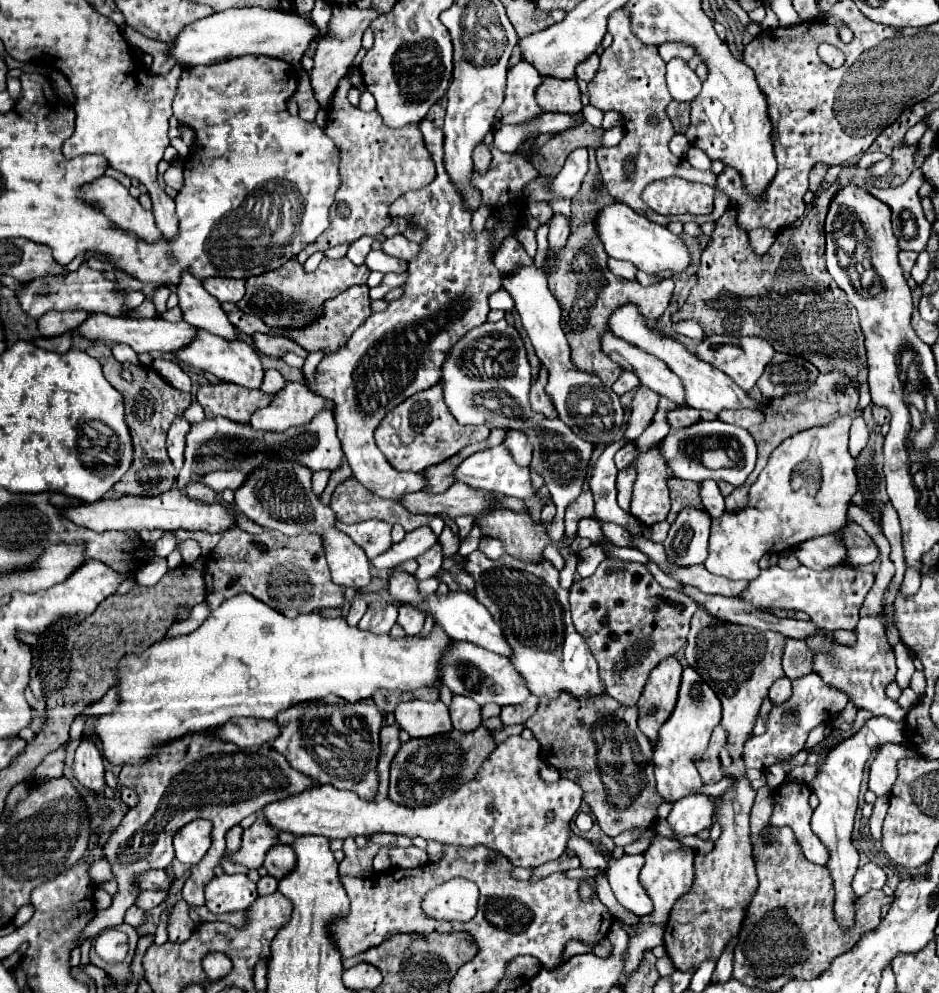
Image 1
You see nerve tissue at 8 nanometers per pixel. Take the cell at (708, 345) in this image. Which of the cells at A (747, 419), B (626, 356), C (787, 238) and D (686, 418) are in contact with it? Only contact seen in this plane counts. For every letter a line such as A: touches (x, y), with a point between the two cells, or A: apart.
A: apart
B: apart
C: touches (746, 335)
D: apart

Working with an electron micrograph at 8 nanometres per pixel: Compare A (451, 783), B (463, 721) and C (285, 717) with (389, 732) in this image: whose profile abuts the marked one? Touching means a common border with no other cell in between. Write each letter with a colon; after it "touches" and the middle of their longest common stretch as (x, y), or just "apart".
A: touches (389, 769)
B: apart
C: touches (377, 764)

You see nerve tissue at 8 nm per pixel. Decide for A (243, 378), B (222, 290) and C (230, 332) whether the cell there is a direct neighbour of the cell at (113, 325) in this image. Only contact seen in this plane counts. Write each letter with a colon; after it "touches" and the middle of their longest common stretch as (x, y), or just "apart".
A: touches (187, 343)
B: apart
C: touches (189, 323)

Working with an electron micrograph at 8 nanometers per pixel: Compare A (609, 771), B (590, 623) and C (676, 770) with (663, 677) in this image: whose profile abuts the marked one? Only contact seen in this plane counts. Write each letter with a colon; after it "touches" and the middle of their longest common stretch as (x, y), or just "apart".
A: touches (639, 727)
B: touches (649, 675)
C: touches (674, 706)

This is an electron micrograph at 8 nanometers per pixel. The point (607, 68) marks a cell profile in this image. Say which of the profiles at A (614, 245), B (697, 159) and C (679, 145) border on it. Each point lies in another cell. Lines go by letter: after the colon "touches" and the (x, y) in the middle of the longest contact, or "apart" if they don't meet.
A: touches (641, 214)
B: touches (695, 167)
C: touches (671, 151)

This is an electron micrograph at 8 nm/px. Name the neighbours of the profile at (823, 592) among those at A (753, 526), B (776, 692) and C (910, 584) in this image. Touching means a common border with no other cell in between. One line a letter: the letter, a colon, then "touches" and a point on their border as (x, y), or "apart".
A: touches (756, 576)
B: apart
C: apart

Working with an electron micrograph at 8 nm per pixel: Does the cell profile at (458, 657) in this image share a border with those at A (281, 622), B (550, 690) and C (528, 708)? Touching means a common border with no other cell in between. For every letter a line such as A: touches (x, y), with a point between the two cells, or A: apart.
A: touches (438, 660)
B: touches (520, 675)
C: touches (517, 704)

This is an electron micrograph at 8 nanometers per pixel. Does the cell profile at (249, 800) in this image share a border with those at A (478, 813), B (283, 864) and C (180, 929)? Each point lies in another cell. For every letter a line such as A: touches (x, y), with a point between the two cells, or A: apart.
A: touches (287, 797)
B: apart
C: touches (186, 902)

